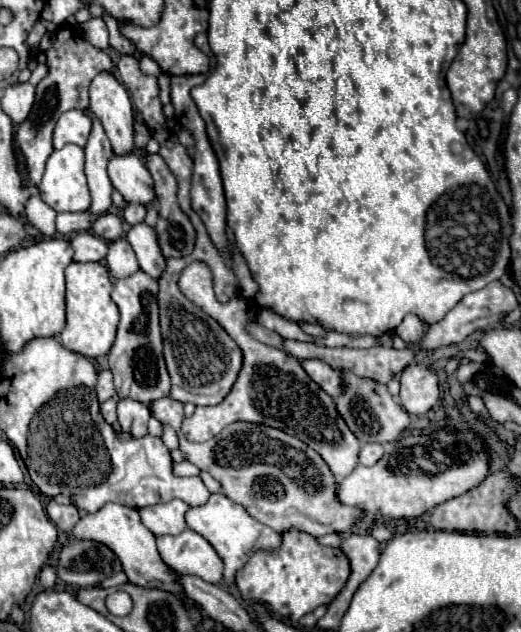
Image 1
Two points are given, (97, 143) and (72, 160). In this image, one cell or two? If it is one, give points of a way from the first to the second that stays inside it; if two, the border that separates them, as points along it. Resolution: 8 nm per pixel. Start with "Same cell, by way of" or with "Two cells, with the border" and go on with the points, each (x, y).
Two cells, with the border (83, 148), (85, 154), (84, 172), (87, 178), (87, 183), (89, 186), (89, 191), (92, 199), (89, 213)

